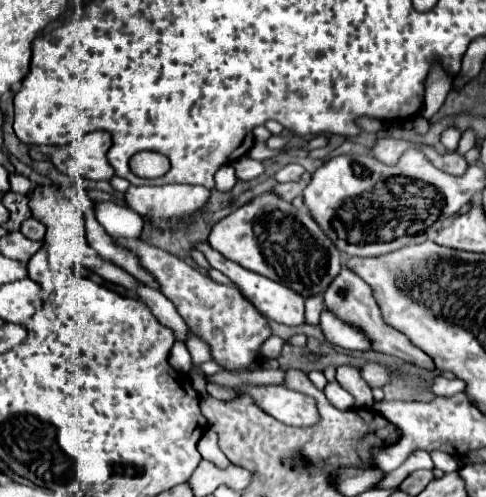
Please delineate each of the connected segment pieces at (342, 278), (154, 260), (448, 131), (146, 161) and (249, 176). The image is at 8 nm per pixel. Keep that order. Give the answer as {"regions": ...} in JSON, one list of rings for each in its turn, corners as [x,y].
{"regions":[[[[341,266],[337,278],[333,278],[329,288],[325,290],[325,308],[333,310],[333,314],[337,314],[341,320],[357,326],[357,330],[365,330],[365,334],[369,334],[369,342],[373,342],[375,350],[385,352],[385,354],[393,354],[393,356],[407,360],[407,362],[415,362],[421,370],[433,370],[433,362],[423,350],[417,350],[417,346],[413,346],[407,336],[389,328],[389,324],[381,318],[381,312],[379,312],[379,306],[373,298],[371,286],[363,278],[353,274],[353,270],[349,270],[347,266]]],[[[117,240],[117,244],[137,252],[141,264],[157,278],[161,292],[177,306],[187,326],[211,346],[213,360],[217,360],[225,370],[245,370],[255,360],[259,346],[271,336],[271,328],[239,290],[213,282],[173,254],[143,244],[141,240]]],[[[449,126],[445,128],[445,132],[441,134],[441,142],[447,150],[455,150],[457,144],[459,144],[459,138],[461,138],[461,130],[455,128],[455,126]]],[[[137,152],[131,158],[131,172],[141,178],[159,178],[167,174],[171,168],[171,162],[157,152]]],[[[248,155],[233,161],[232,166],[235,169],[236,177],[244,181],[255,179],[263,172],[263,164]]]]}

